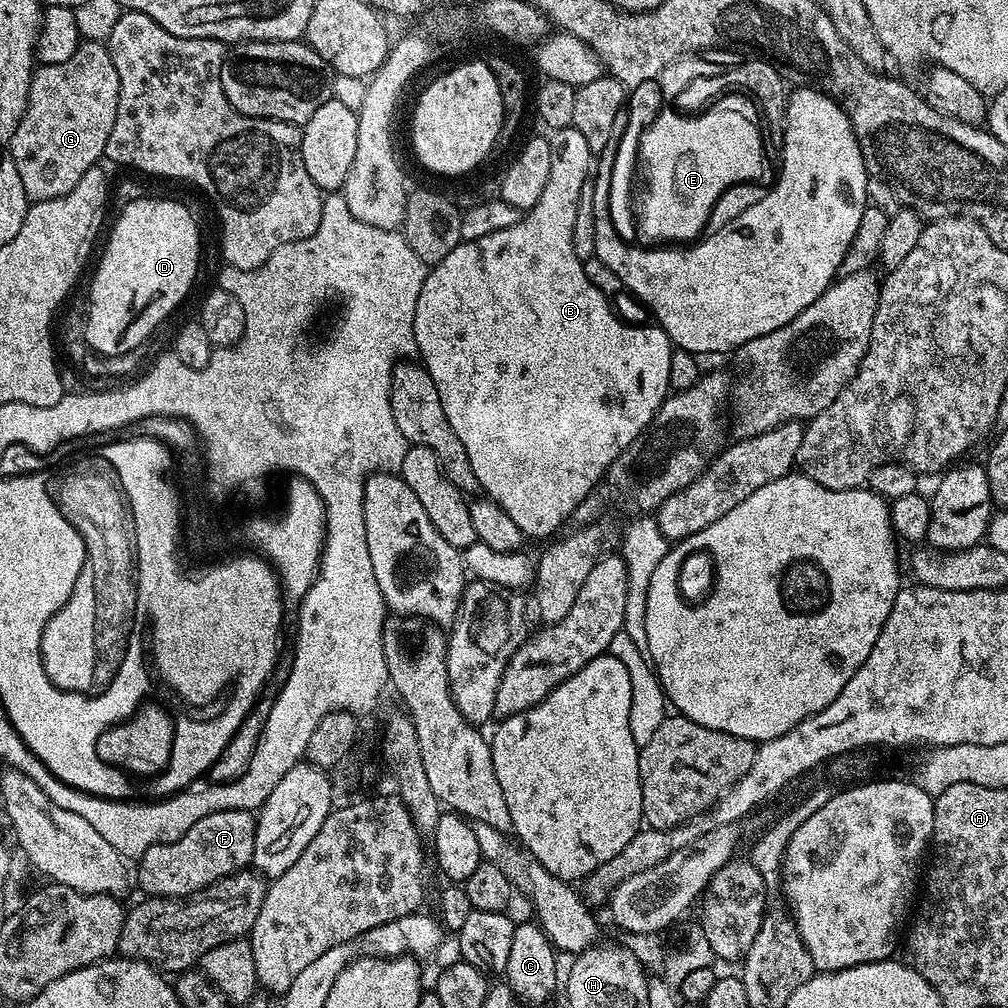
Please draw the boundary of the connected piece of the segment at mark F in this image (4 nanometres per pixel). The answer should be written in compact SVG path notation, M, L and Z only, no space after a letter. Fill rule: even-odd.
M249 809L222 810L210 814L202 818L202 822L194 822L194 826L190 826L182 838L150 846L150 850L146 850L146 854L138 860L140 884L148 891L145 893L149 897L195 897L223 881L224 877L247 869L252 864L255 833L256 816Z

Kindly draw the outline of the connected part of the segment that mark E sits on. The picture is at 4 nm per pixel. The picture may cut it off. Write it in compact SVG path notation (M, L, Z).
M720 108L717 112L704 110L699 114L673 111L662 111L651 125L645 127L640 138L639 163L642 165L642 178L644 174L644 201L638 204L635 239L644 246L695 241L705 231L704 223L712 207L719 202L720 195L735 184L762 179L768 168L768 156L757 121L755 124L750 117L732 108Z

